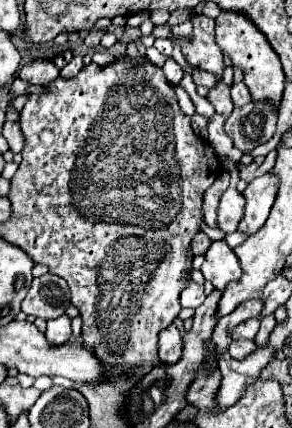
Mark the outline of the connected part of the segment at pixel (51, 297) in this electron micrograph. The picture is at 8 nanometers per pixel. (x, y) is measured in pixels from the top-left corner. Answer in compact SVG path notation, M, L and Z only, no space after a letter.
M43 274L39 278L33 278L29 294L21 302L21 310L43 320L53 320L65 314L71 304L69 298L69 286L63 278Z

